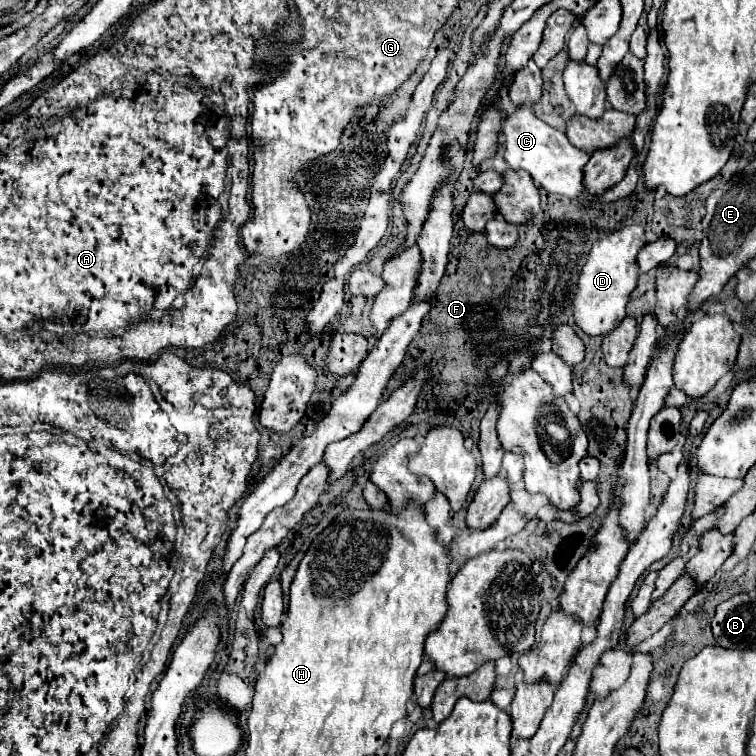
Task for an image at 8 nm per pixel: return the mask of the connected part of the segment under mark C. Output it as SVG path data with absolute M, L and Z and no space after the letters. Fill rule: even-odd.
M520 106L514 110L514 114L506 116L502 128L502 144L504 160L508 166L512 170L526 170L544 190L566 198L578 198L582 194L584 158L588 158L588 154L572 148L566 134L536 118L528 106Z

